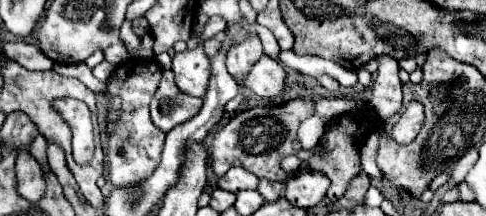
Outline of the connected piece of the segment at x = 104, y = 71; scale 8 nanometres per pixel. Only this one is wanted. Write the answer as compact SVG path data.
M102 61L102 63L98 63L98 65L92 69L92 73L94 73L96 79L108 83L108 79L114 75L114 69L116 69L116 67L112 67L108 61Z

